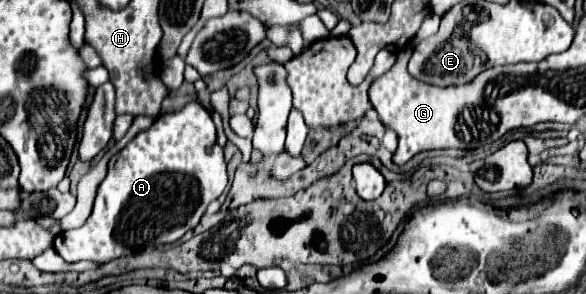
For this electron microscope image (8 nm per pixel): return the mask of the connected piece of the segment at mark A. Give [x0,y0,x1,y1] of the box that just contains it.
[55,103,227,263]

